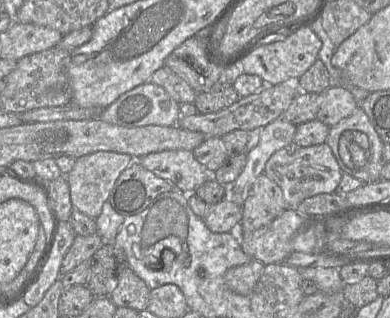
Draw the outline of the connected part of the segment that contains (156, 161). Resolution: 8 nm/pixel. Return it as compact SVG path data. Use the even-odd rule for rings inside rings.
M189 150L161 151L137 160L145 169L172 182L175 189L185 194L193 193L212 176Z

